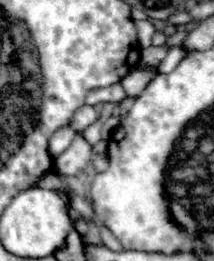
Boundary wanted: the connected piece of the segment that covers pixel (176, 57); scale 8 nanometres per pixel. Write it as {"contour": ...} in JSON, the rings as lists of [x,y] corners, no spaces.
{"contour":[[[174,45],[174,47],[170,47],[170,51],[168,51],[168,55],[164,57],[164,61],[158,65],[158,71],[160,71],[160,73],[170,73],[170,71],[184,59],[184,55],[188,55],[188,49],[186,49],[184,45]]]}

